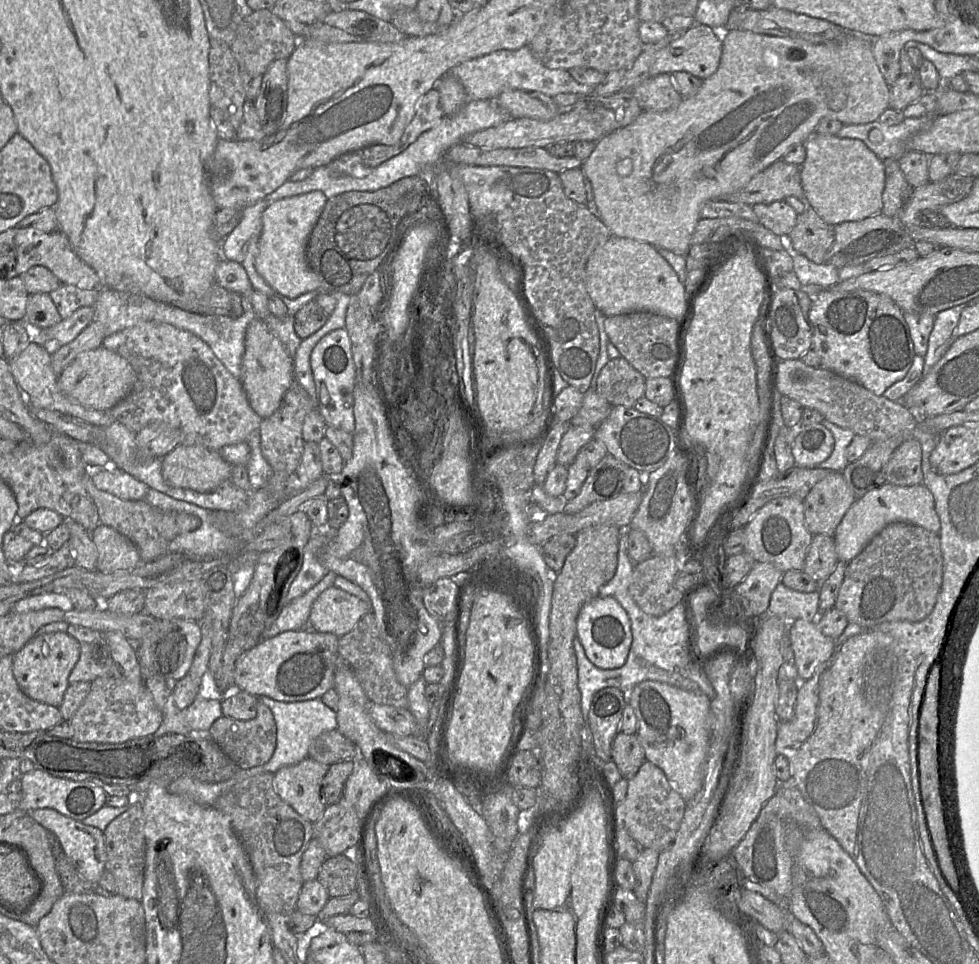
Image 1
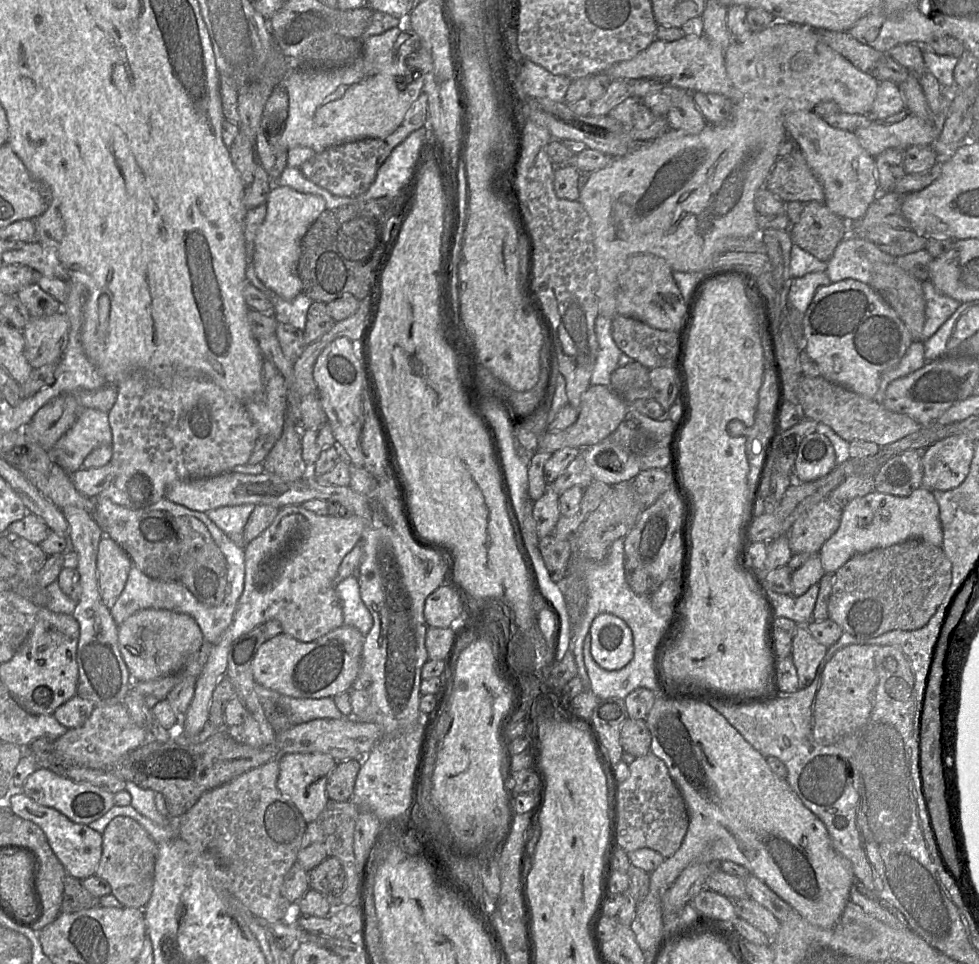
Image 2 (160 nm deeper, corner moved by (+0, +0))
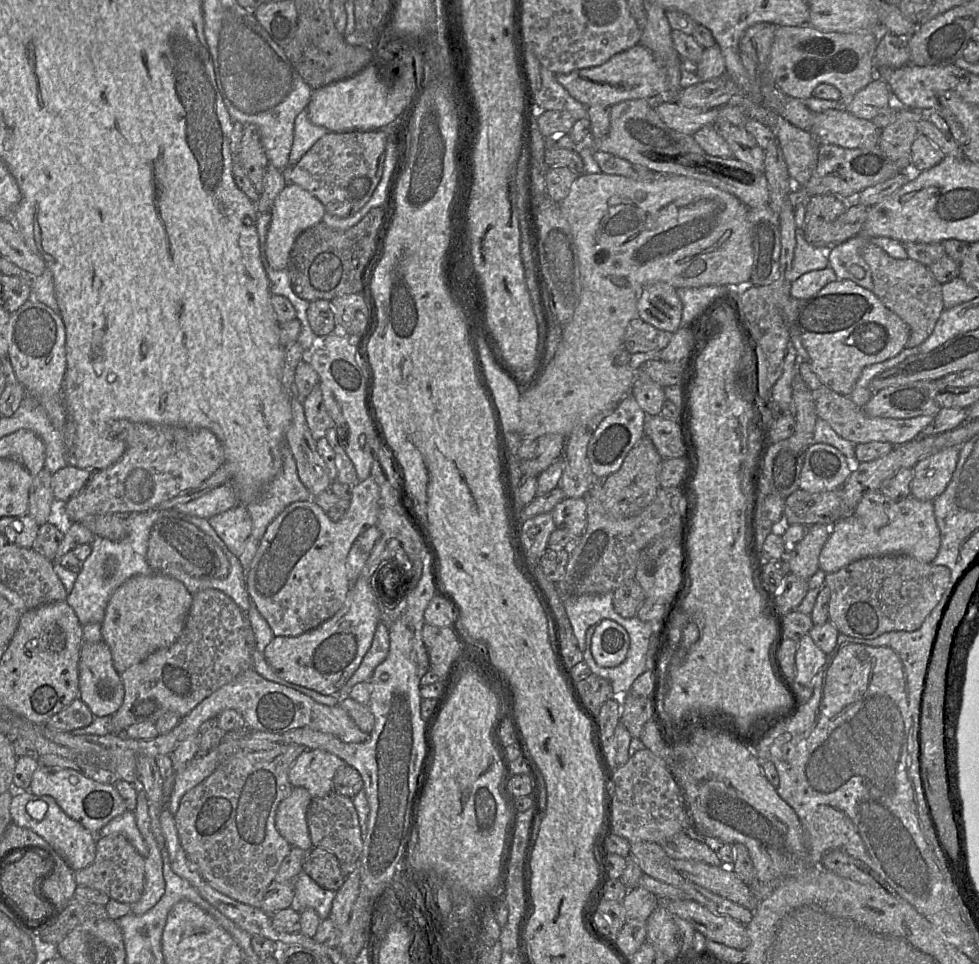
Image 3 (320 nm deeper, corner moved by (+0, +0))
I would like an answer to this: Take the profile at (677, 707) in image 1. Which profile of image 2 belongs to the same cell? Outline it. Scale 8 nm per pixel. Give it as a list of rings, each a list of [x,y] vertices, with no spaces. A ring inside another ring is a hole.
[[[659,696],[646,718],[651,733],[651,752],[666,764],[669,774],[677,785],[688,809],[689,826],[678,851],[650,873],[649,891],[664,892],[676,881],[690,864],[710,863],[719,865],[723,861],[732,861],[744,866],[751,875],[763,881],[772,891],[786,901],[798,914],[814,926],[831,929],[837,925],[848,901],[850,890],[856,882],[851,862],[840,855],[833,847],[824,823],[810,811],[790,787],[786,779],[778,777],[769,767],[767,758],[754,749],[745,738],[716,709],[703,702],[673,702]]]

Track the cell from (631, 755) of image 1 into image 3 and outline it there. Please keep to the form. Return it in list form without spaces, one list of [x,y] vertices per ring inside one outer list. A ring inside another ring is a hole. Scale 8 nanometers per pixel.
[[[630,690],[622,707],[622,716],[620,721],[626,727],[632,738],[640,738],[645,724],[651,720],[652,711],[653,700],[651,693],[649,697],[642,697],[632,694]]]

